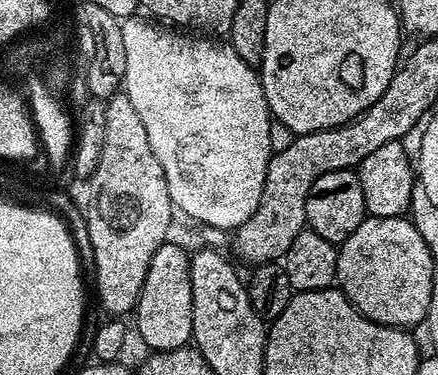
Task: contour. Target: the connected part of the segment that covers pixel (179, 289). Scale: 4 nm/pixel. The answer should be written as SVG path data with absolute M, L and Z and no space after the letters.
M168 243L155 250L155 258L151 258L151 266L135 309L137 332L149 350L170 352L172 348L184 348L190 343L193 326L189 261L190 253Z

